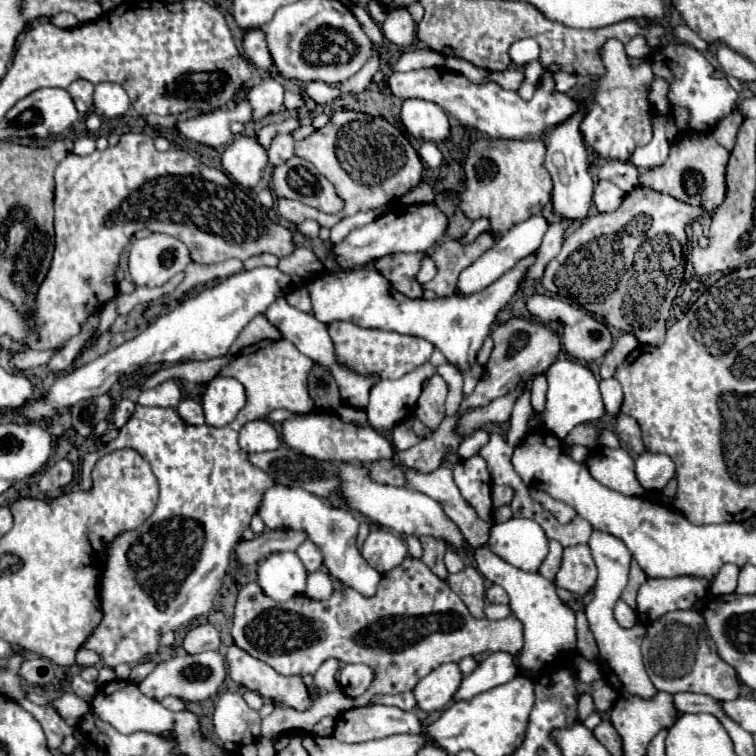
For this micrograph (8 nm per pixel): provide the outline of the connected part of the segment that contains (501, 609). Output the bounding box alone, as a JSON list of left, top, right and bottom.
[485,605,511,619]

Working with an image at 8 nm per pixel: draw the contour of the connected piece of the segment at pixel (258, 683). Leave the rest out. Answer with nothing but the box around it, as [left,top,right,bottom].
[227,645,311,711]

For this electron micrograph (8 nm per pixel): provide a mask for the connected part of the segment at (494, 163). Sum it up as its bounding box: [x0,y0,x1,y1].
[443,139,551,235]

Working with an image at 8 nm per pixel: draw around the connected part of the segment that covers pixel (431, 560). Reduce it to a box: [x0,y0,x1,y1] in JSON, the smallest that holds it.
[419,537,449,579]

